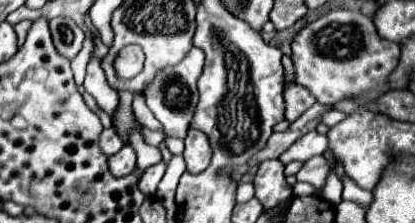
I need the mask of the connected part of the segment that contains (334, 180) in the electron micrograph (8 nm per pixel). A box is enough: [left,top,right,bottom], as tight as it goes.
[322,172,342,204]

